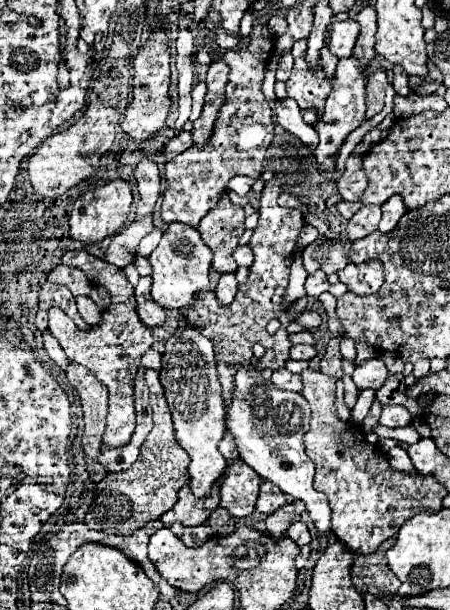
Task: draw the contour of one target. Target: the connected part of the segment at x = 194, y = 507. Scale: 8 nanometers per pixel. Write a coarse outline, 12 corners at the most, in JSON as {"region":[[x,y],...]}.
{"region":[[220,485],[210,497],[180,489],[178,503],[164,513],[164,523],[202,525],[218,507]]}

